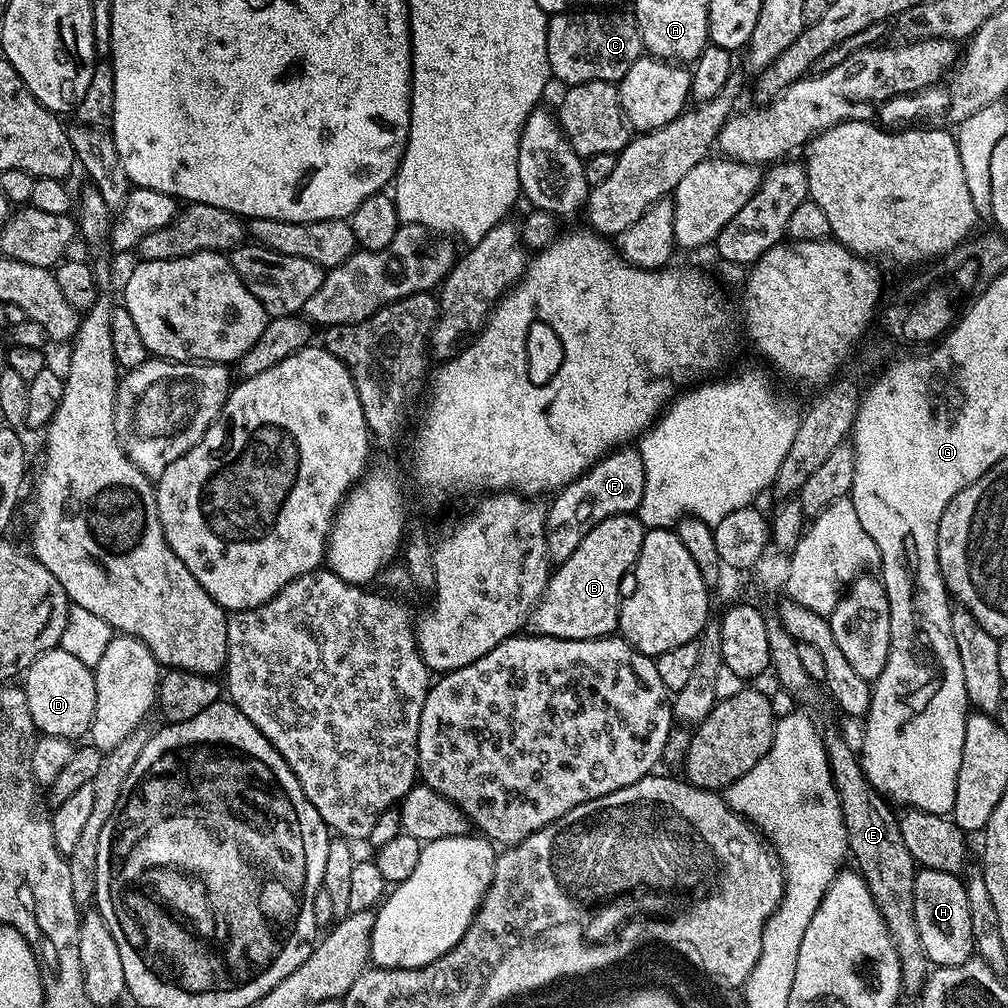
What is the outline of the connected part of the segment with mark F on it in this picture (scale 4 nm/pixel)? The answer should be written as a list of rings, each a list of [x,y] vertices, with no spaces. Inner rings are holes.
[[[621,446],[615,452],[603,456],[593,468],[583,472],[574,482],[560,489],[551,497],[544,518],[544,533],[549,561],[559,562],[570,558],[574,550],[590,534],[598,522],[611,516],[635,513],[642,502],[642,486],[646,484],[646,472],[642,470],[642,458],[632,446]]]

